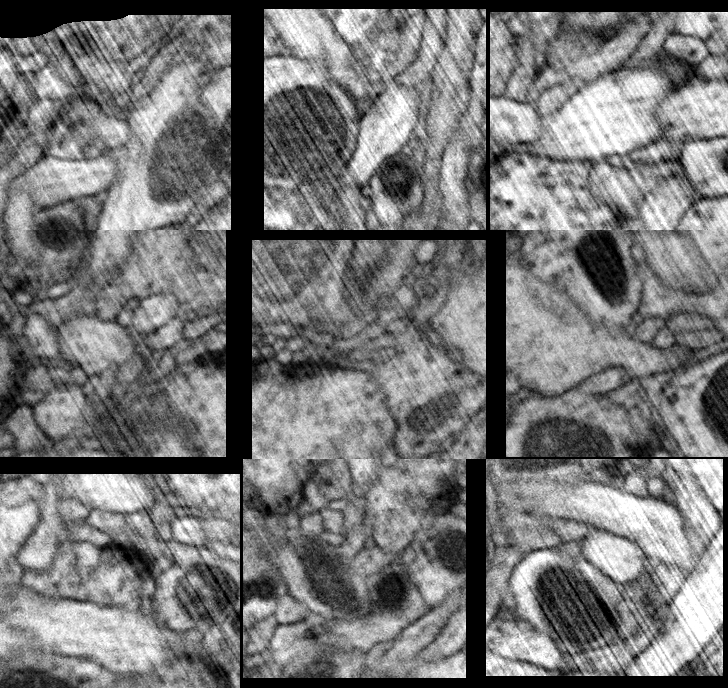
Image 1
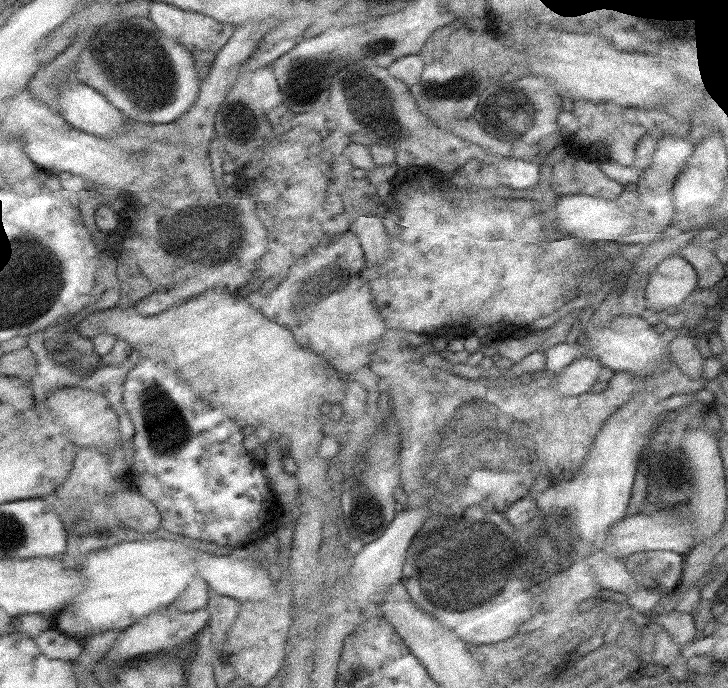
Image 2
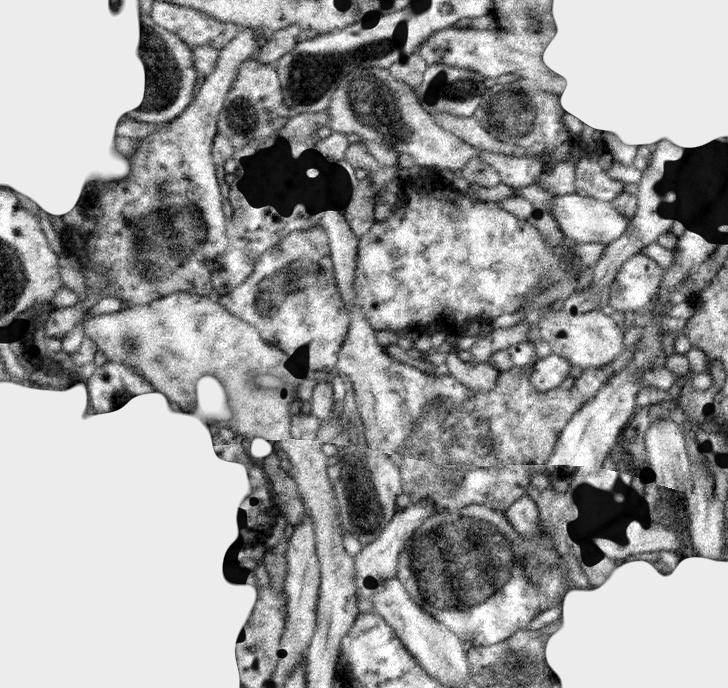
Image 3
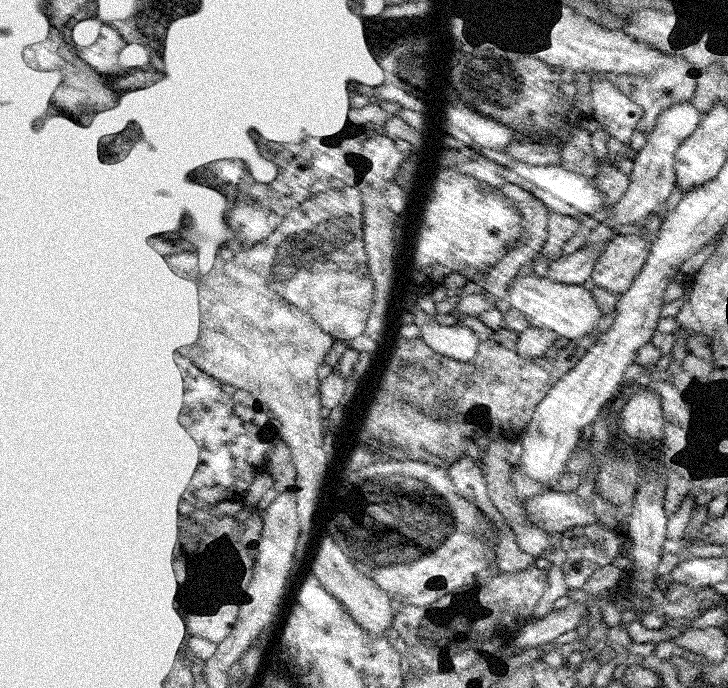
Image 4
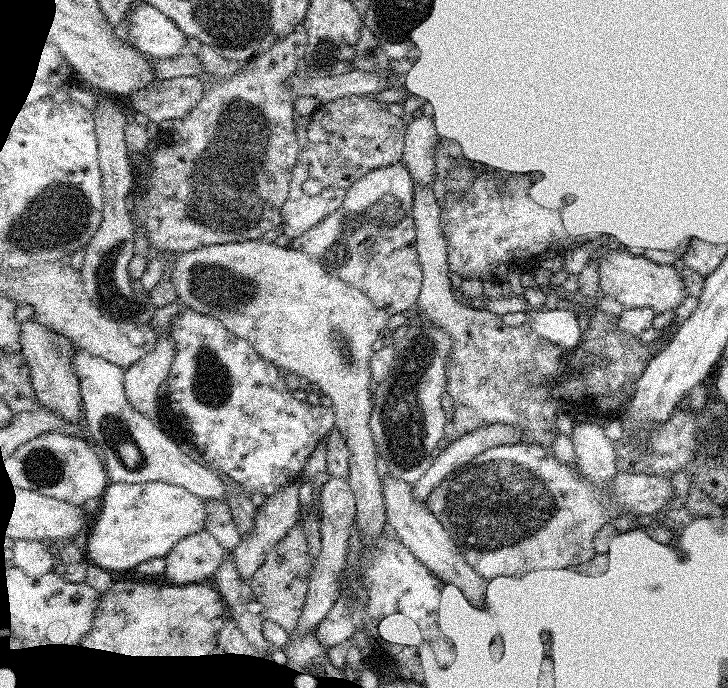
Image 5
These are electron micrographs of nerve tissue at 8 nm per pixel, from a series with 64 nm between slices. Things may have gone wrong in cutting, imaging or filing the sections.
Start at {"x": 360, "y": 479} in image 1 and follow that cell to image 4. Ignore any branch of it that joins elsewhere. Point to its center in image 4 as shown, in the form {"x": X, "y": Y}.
{"x": 395, "y": 396}

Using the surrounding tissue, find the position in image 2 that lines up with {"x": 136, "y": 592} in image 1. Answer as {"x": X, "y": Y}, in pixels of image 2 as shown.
{"x": 576, "y": 114}

